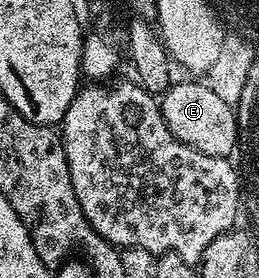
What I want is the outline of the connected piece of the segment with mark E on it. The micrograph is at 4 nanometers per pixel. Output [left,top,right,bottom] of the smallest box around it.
[160,81,237,158]

